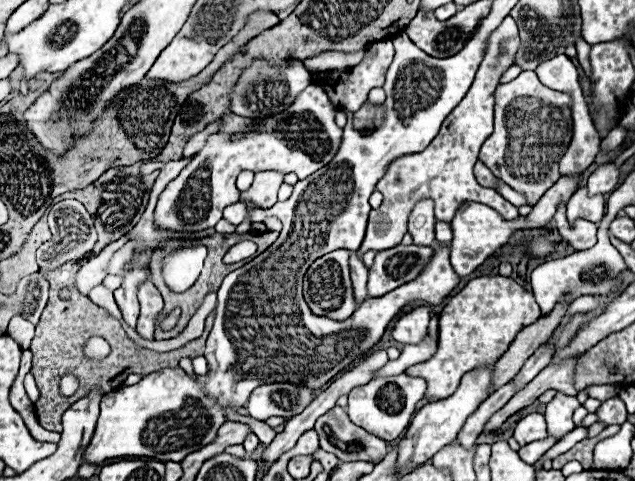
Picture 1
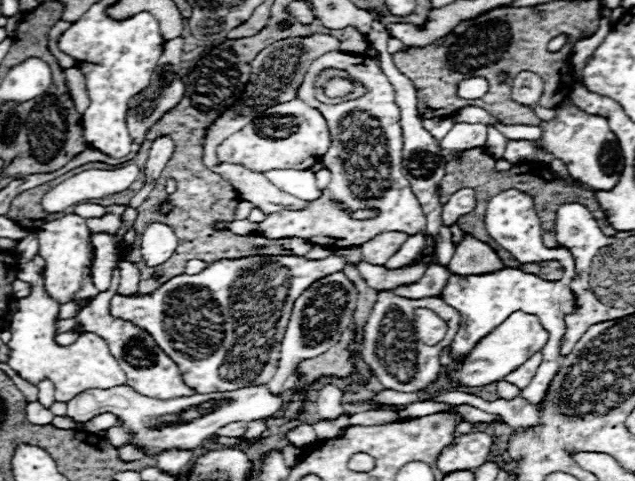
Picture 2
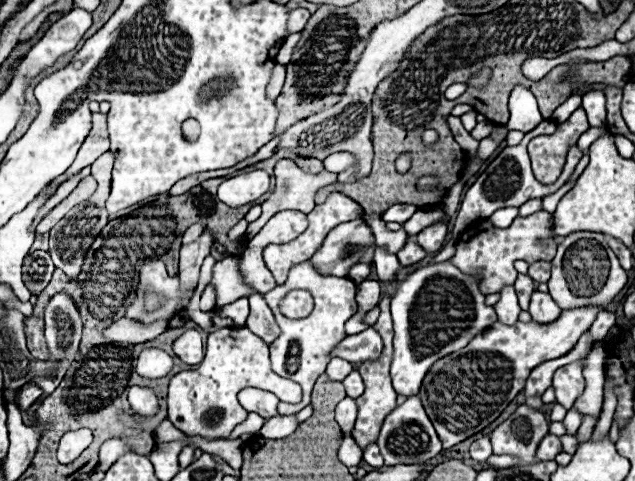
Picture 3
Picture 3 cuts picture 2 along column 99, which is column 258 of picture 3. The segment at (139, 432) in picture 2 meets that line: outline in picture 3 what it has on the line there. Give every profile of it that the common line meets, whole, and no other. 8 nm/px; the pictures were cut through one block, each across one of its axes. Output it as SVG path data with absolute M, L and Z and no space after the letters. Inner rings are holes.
M244 388L238 394L240 404L248 410L248 412L256 412L262 418L272 418L276 416L276 408L278 408L278 398L272 392L266 390L258 390L258 388Z

